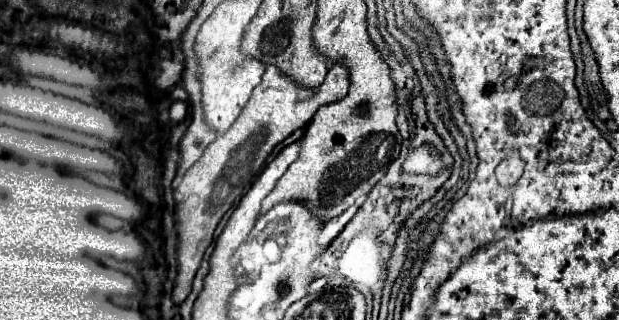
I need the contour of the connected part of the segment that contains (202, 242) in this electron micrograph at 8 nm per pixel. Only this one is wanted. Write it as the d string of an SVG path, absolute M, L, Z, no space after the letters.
M275 66L265 68L261 82L253 88L253 94L241 110L239 118L225 134L217 136L207 146L199 162L195 162L185 172L173 192L177 224L177 280L173 286L171 300L175 304L181 304L191 292L193 276L199 268L199 262L203 260L207 246L213 240L213 232L219 220L241 198L243 188L261 170L273 148L281 144L287 136L291 136L295 130L303 128L321 106L345 98L347 90L349 78L345 66L333 66L327 72L325 82L315 90L295 86L295 82L289 82L289 78L285 78Z

